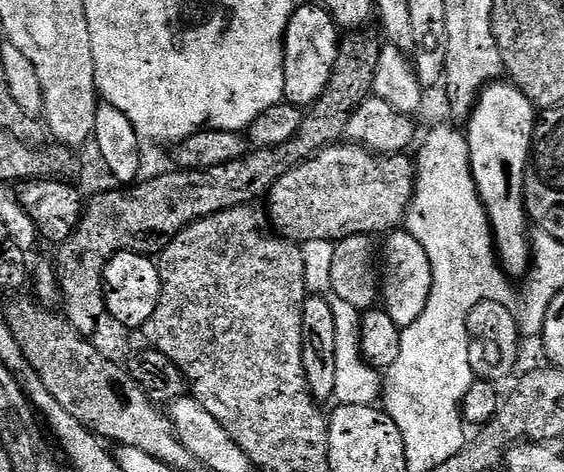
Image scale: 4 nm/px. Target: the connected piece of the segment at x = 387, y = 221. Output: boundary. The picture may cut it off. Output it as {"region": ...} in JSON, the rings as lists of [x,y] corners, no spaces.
{"region":[[[342,141],[279,177],[267,202],[276,230],[284,238],[340,241],[349,235],[373,237],[376,231],[389,233],[400,228],[414,194],[415,163],[408,154],[374,155],[364,146]]]}

